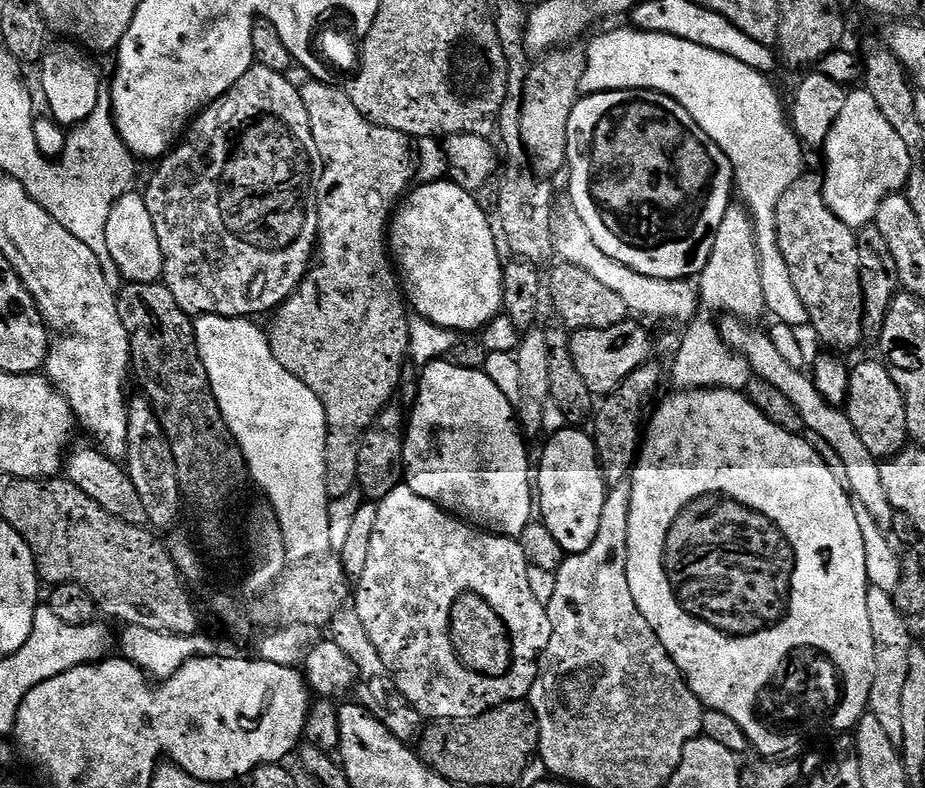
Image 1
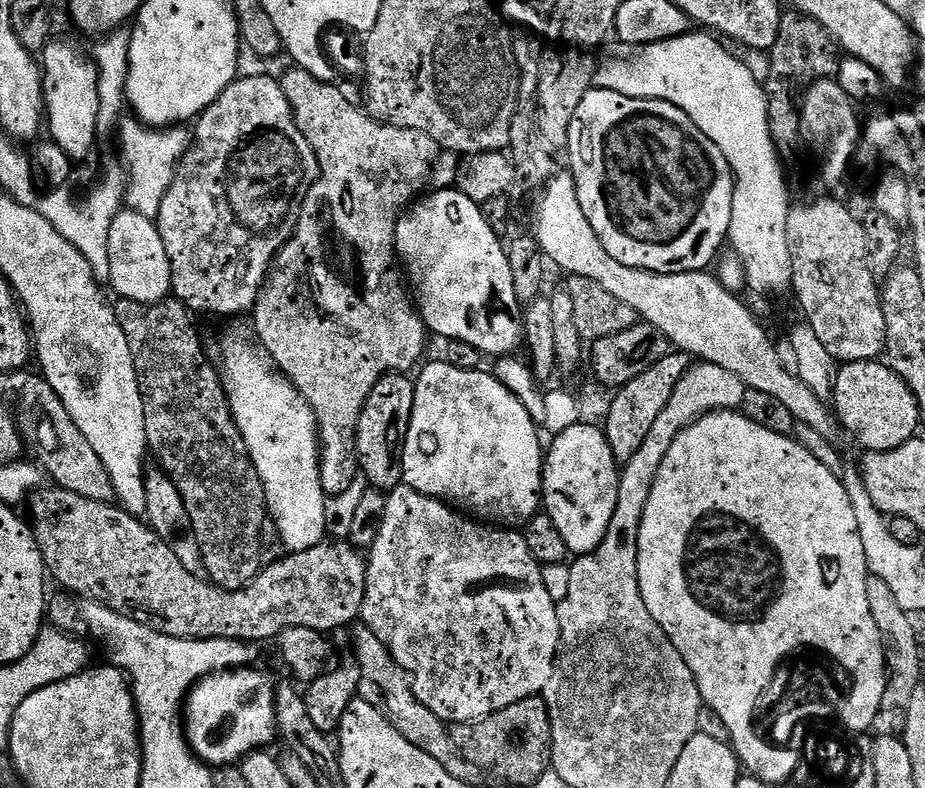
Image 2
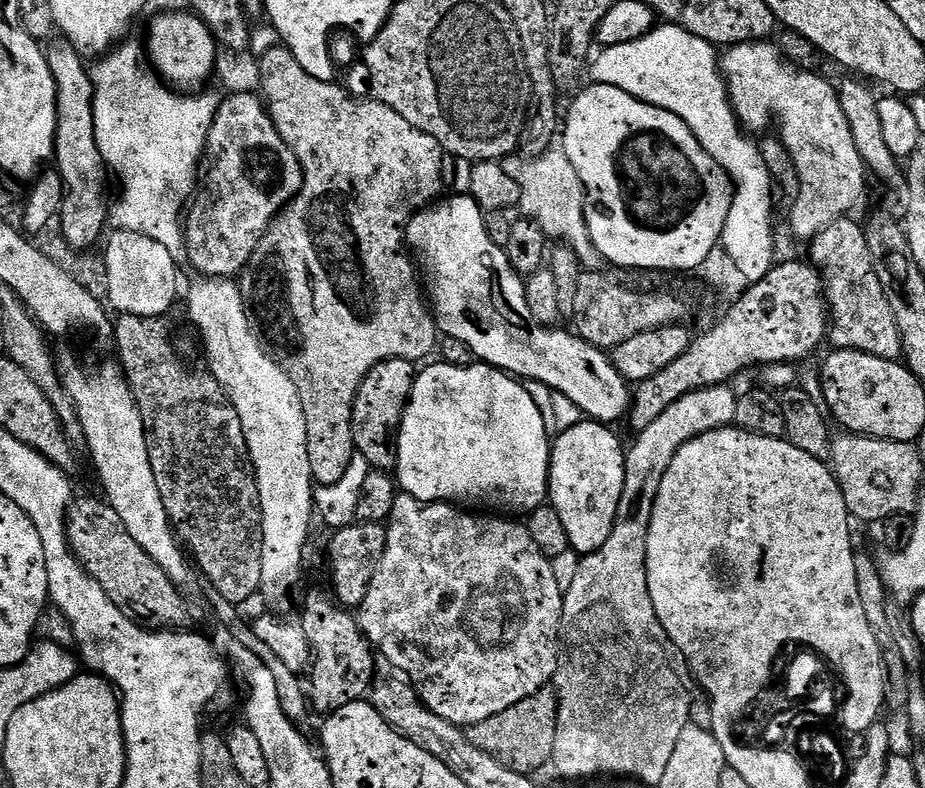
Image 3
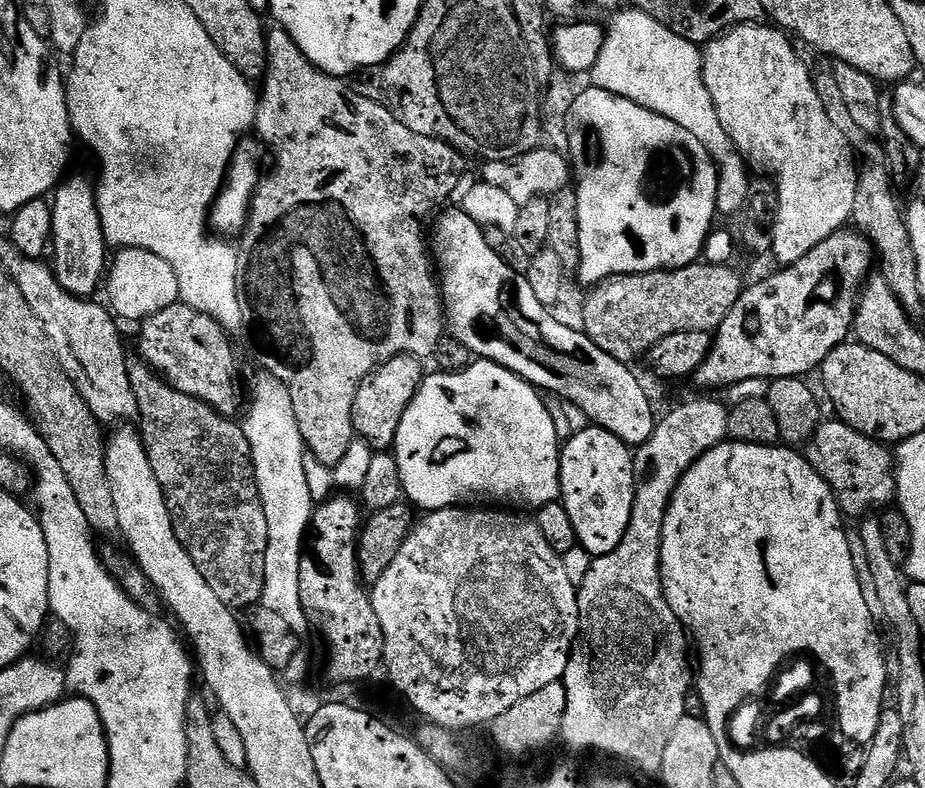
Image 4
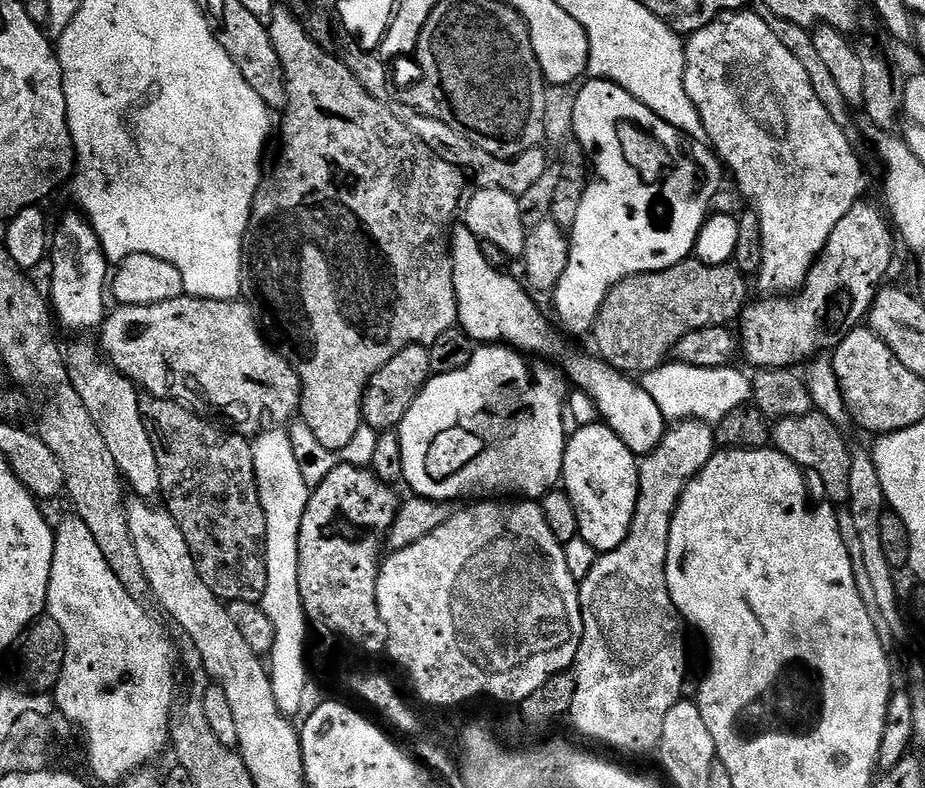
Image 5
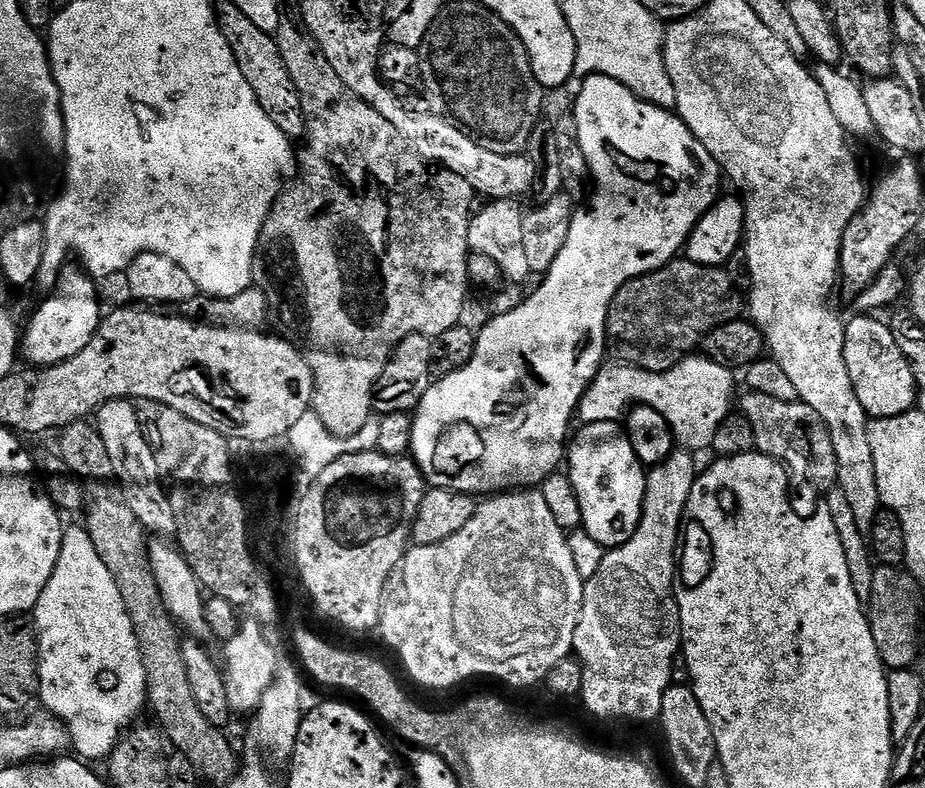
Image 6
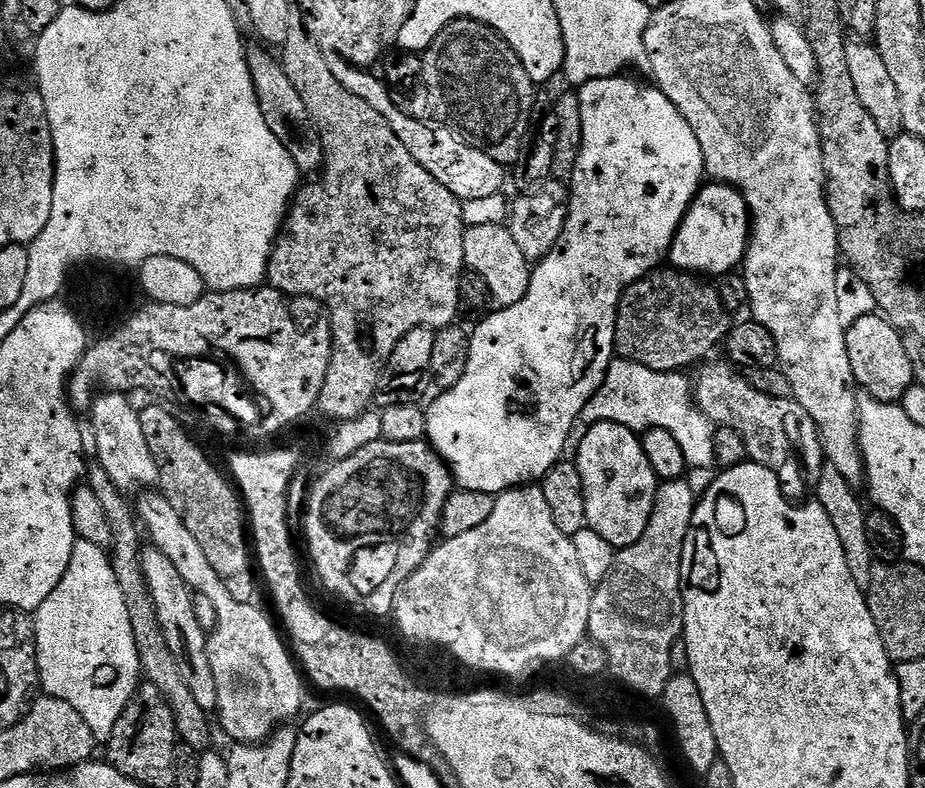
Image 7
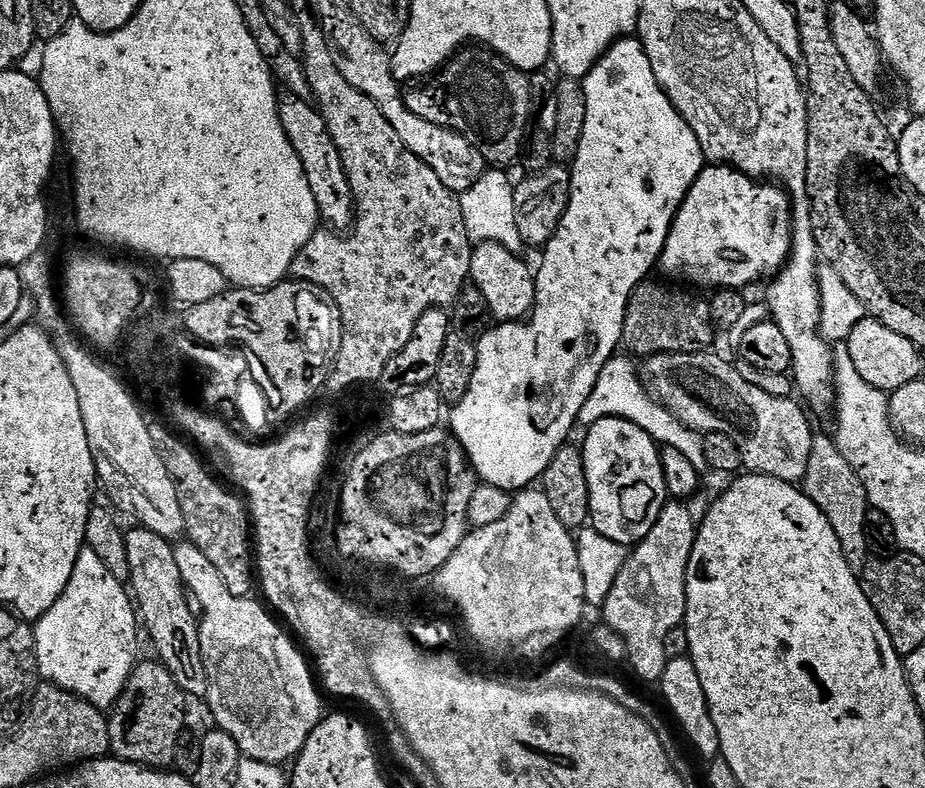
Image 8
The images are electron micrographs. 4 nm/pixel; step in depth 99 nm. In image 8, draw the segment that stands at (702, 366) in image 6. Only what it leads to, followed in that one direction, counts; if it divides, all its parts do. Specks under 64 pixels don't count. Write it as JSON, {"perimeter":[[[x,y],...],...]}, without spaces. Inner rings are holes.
{"perimeter":[[[623,355],[613,356],[606,362],[606,366],[602,366],[602,374],[598,374],[598,382],[590,398],[586,398],[586,406],[582,406],[579,421],[591,426],[602,418],[613,416],[626,422],[634,422],[634,426],[642,426],[642,430],[646,430],[646,434],[650,434],[650,438],[656,441],[657,445],[680,451],[696,472],[707,473],[709,466],[706,462],[704,436],[695,432],[693,428],[687,428],[678,418],[674,418],[674,414],[670,414],[670,410],[666,410],[655,395],[644,387],[644,381],[638,375],[637,365],[635,368],[631,364],[633,361],[627,355]]]}

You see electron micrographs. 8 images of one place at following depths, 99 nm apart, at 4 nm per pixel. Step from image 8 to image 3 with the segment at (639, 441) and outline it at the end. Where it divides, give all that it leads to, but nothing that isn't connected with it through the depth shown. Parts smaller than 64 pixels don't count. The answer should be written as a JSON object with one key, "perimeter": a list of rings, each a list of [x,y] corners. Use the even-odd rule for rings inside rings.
{"perimeter":[[[582,422],[573,428],[565,428],[555,437],[554,443],[551,445],[552,462],[548,466],[548,500],[552,508],[558,510],[559,516],[566,529],[566,534],[570,537],[570,549],[573,552],[580,553],[581,557],[588,556],[594,550],[598,550],[606,543],[606,538],[610,538],[610,530],[614,530],[614,518],[618,518],[618,502],[622,502],[622,486],[626,482],[626,466],[624,458],[626,455],[625,445],[620,445],[618,437],[612,433],[613,429],[609,425],[599,422]]]}

